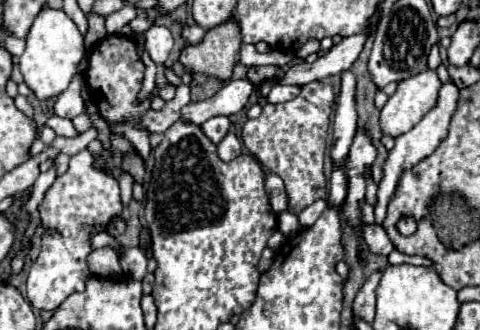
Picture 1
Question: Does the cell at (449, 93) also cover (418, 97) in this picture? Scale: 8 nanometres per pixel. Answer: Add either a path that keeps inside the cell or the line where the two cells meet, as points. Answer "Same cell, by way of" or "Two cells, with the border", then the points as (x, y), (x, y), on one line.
Two cells, with the border (395, 138), (403, 133), (407, 133), (409, 129), (417, 125), (436, 105), (439, 89), (442, 85)

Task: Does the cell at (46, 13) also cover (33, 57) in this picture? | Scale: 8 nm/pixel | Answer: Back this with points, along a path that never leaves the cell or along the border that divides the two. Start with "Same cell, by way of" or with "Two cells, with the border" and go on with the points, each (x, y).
Same cell, by way of (44, 53)

